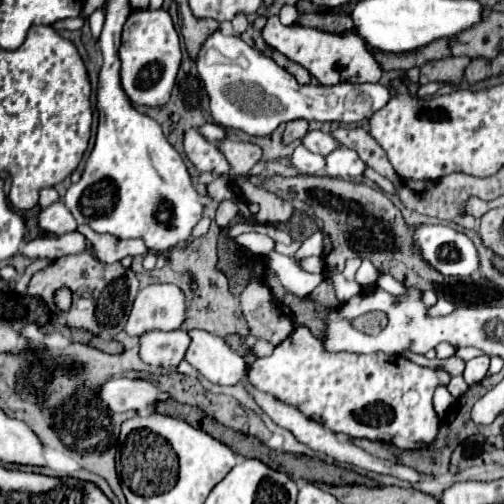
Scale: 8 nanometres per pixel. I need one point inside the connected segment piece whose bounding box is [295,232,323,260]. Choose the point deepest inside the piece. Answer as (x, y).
(314, 245)

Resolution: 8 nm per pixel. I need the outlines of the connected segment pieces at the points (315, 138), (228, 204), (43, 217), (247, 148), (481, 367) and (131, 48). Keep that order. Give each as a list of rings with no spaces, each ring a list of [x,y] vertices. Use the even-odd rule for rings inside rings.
[[[313,130],[313,132],[307,132],[303,136],[303,146],[307,150],[311,150],[311,152],[317,152],[317,154],[327,156],[327,154],[331,154],[339,146],[339,142],[331,134],[327,134],[327,132]]]
[[[225,200],[219,204],[217,208],[217,216],[215,216],[215,222],[231,222],[237,214],[237,204],[231,202],[231,200]]]
[[[61,200],[53,202],[47,208],[41,208],[37,218],[39,218],[39,228],[53,234],[67,234],[77,228],[73,214],[69,214],[69,208]]]
[[[223,140],[221,152],[231,164],[233,174],[247,174],[263,156],[263,150],[257,144],[251,142],[239,142],[239,140]]]
[[[477,356],[477,358],[467,362],[463,378],[469,386],[473,386],[473,384],[481,382],[487,376],[487,370],[489,370],[489,356]]]
[[[133,10],[125,22],[117,56],[121,60],[121,86],[133,104],[155,108],[169,102],[181,62],[181,42],[167,10]]]

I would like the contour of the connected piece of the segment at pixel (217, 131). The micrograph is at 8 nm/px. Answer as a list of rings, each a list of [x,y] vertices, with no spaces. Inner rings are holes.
[[[205,124],[201,126],[201,134],[209,140],[209,142],[221,142],[221,138],[227,138],[227,132],[221,126],[215,124]]]

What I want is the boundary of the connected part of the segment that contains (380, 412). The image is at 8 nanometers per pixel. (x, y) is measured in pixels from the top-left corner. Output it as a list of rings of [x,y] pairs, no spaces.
[[[297,326],[293,334],[283,340],[275,352],[267,358],[257,358],[253,366],[249,366],[247,378],[253,386],[263,392],[273,394],[285,404],[297,406],[307,418],[331,428],[335,434],[345,434],[349,438],[367,438],[373,442],[387,442],[401,450],[419,450],[435,442],[439,432],[439,414],[433,408],[433,392],[437,386],[449,384],[449,372],[441,368],[423,368],[403,356],[387,356],[387,354],[349,354],[339,352],[331,354],[323,350],[319,338],[315,338],[309,328]]]

